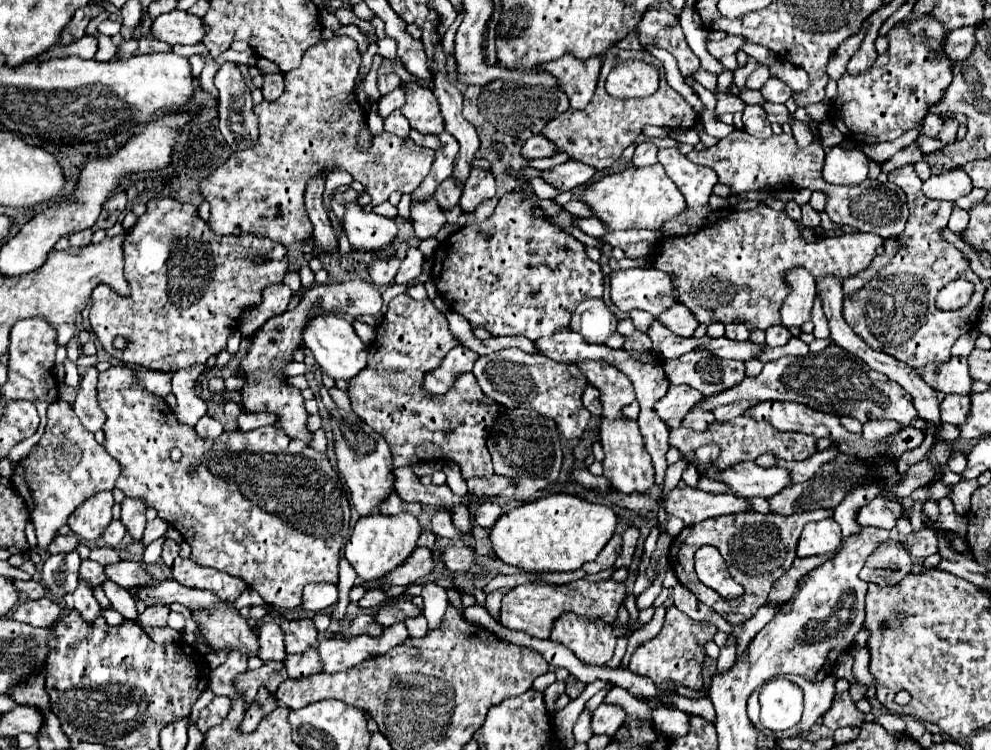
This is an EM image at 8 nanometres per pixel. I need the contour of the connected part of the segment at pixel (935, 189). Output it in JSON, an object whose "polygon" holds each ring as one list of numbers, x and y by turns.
{"polygon":[[951,169,941,175,929,177,921,191,929,199,945,199,945,201,957,201,959,197,967,195,971,191,971,181,963,169]]}

